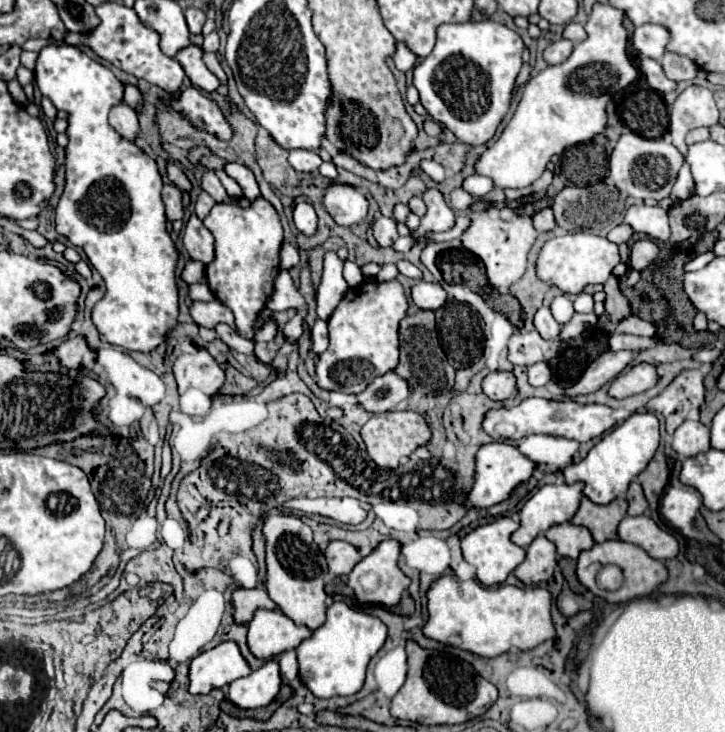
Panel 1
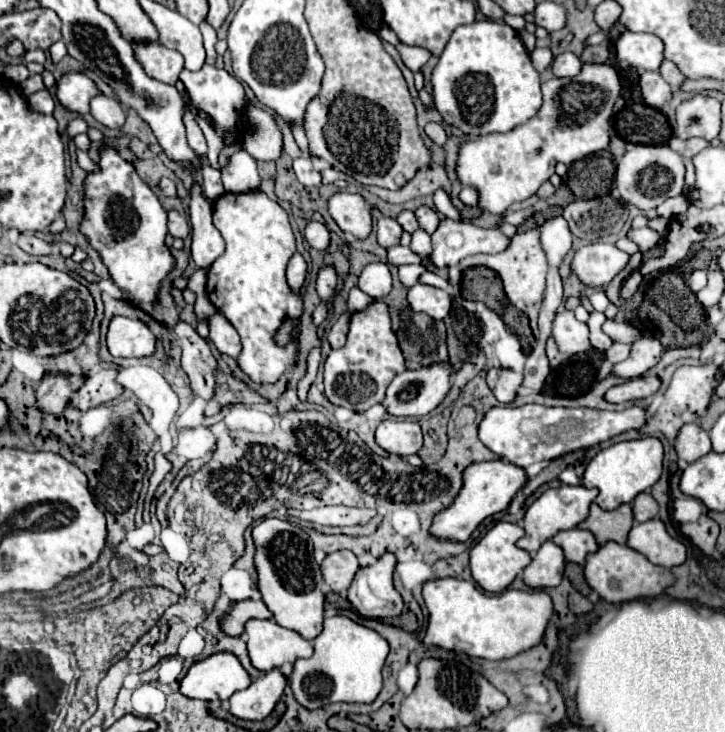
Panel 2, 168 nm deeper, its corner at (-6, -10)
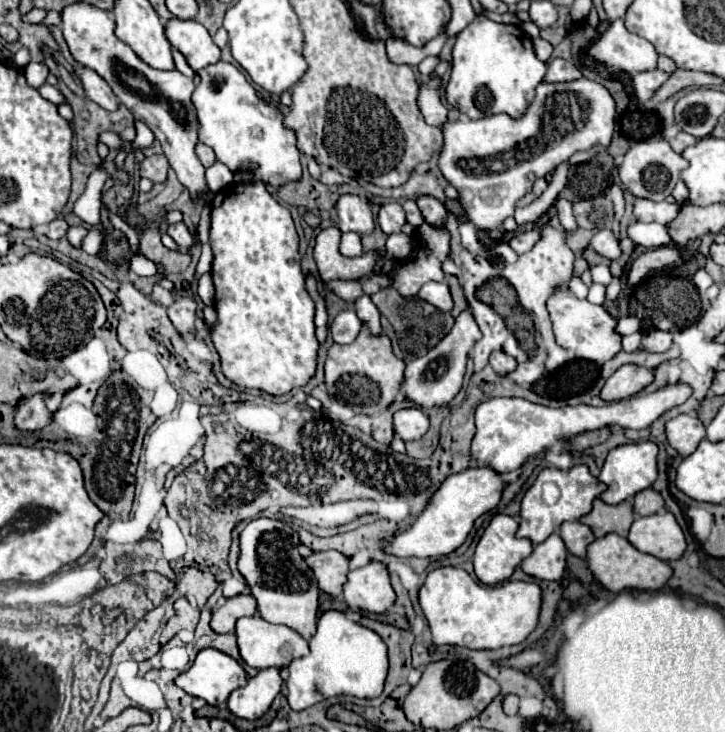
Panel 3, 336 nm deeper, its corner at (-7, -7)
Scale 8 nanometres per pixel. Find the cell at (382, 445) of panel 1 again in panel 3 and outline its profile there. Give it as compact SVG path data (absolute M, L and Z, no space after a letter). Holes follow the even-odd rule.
M419 407L401 409L393 415L393 431L403 441L417 441L429 429L429 417Z

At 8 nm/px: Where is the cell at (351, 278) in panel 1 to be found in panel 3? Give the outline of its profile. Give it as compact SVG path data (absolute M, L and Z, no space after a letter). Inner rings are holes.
M361 295L357 301L355 301L355 313L361 321L365 321L371 329L371 333L381 333L381 323L379 323L379 309L375 307L375 303L371 301L369 295Z

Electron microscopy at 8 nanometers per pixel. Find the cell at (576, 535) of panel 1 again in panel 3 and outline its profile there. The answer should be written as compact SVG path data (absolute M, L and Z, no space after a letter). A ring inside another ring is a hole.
M571 521L571 523L563 523L559 529L561 539L565 541L565 547L571 555L575 557L585 557L587 555L587 547L595 541L593 531L579 523L579 521Z

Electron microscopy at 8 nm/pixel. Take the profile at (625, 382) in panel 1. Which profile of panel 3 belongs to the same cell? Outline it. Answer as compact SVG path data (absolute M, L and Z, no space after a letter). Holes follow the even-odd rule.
M623 365L619 367L605 383L603 391L601 391L601 399L603 401L621 401L621 399L629 399L631 395L643 391L647 385L653 383L653 371L645 369L645 367L637 367L637 365Z

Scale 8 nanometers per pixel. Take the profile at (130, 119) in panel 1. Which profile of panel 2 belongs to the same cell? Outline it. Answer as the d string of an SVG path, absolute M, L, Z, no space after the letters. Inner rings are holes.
M96 94L90 100L90 114L108 128L122 128L126 122L126 114L124 114L120 102L106 94Z

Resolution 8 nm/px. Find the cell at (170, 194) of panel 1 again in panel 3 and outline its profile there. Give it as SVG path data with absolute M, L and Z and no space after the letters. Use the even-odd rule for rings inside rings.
M183 221L181 223L175 223L175 225L169 225L167 227L167 233L175 239L177 245L181 245L185 249L189 249L193 245L193 237L191 237L191 233L189 233L189 229L187 229L187 225Z

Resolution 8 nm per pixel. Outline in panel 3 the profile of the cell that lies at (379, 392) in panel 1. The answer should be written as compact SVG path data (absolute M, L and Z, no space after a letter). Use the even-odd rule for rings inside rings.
M467 309L455 319L451 333L445 339L441 339L441 343L437 347L433 347L425 357L419 357L407 365L405 379L401 383L401 391L403 391L405 399L423 409L447 405L459 393L459 389L463 385L469 345L473 347L477 339L481 339L481 331L473 319L471 309Z

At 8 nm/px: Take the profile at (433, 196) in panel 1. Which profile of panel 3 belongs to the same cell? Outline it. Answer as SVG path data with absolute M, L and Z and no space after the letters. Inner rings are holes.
M533 229L533 231L525 231L525 233L517 233L515 237L511 237L509 241L507 241L507 245L513 249L513 251L517 251L517 253L525 253L525 251L529 251L533 245L535 245L535 241L539 239L539 229Z

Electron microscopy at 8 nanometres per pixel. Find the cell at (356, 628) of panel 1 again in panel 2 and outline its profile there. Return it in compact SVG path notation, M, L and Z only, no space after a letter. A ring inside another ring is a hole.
M332 616L324 620L324 628L322 632L314 638L314 654L306 660L296 660L294 662L294 672L288 678L288 684L292 688L294 698L308 710L316 710L322 708L326 704L332 702L374 702L378 692L382 690L382 666L384 660L388 656L388 642L384 642L384 638L380 638L380 634L376 634L374 630L360 626L356 622L352 622L346 616ZM322 682L322 690L320 692L312 692L310 686Z

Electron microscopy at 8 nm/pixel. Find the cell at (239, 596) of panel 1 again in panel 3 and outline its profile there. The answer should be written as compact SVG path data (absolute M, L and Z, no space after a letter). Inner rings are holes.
M237 595L225 599L225 603L217 611L213 611L211 629L215 633L233 633L239 617L255 613L257 613L257 601L253 599L253 595Z

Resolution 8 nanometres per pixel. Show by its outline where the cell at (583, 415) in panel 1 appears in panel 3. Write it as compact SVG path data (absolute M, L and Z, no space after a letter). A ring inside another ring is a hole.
M683 383L665 385L653 393L639 393L629 399L609 403L603 407L575 405L575 407L545 407L529 403L527 399L489 399L483 401L475 411L477 433L471 443L471 455L475 461L485 461L497 473L509 473L521 467L527 459L537 457L551 449L557 441L569 441L581 433L597 431L603 427L623 427L623 429L645 429L653 425L665 411L685 403L691 395L691 387Z

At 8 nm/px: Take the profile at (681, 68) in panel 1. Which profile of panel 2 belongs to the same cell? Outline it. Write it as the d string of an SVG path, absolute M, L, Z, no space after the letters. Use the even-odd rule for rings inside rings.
M664 60L658 72L662 74L662 78L664 78L672 88L678 88L678 86L684 82L684 76L680 74L678 66L676 66L674 62L670 62L670 60Z

